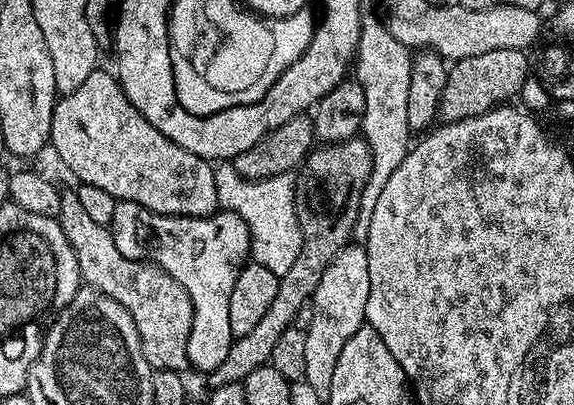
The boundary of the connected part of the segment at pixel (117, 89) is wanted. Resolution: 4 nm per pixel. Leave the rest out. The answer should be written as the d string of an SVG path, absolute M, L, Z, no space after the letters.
M96 70L88 74L88 78L72 94L57 97L52 114L52 130L49 147L66 163L66 168L75 176L75 181L92 186L100 186L100 190L108 190L115 200L136 202L156 214L165 216L212 216L219 211L216 198L215 165L209 160L200 158L184 146L176 146L124 94L117 75L113 71Z

